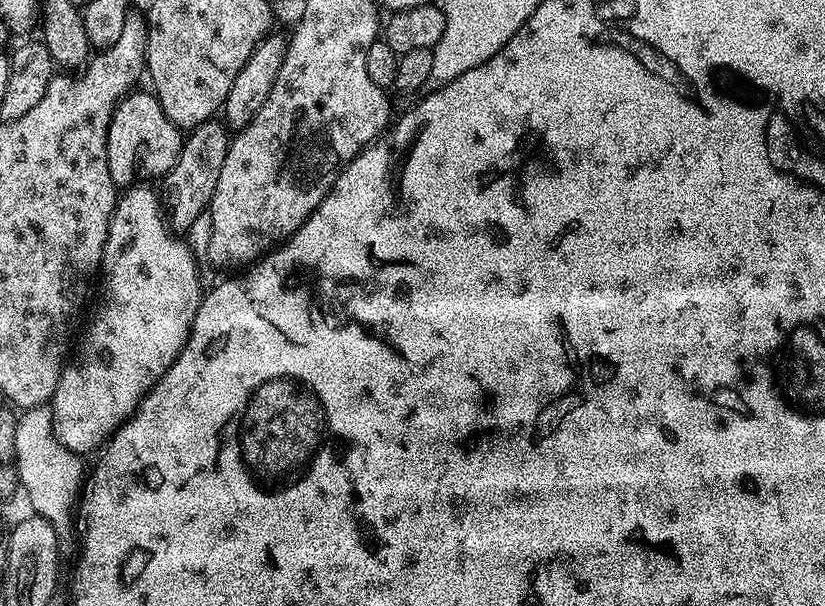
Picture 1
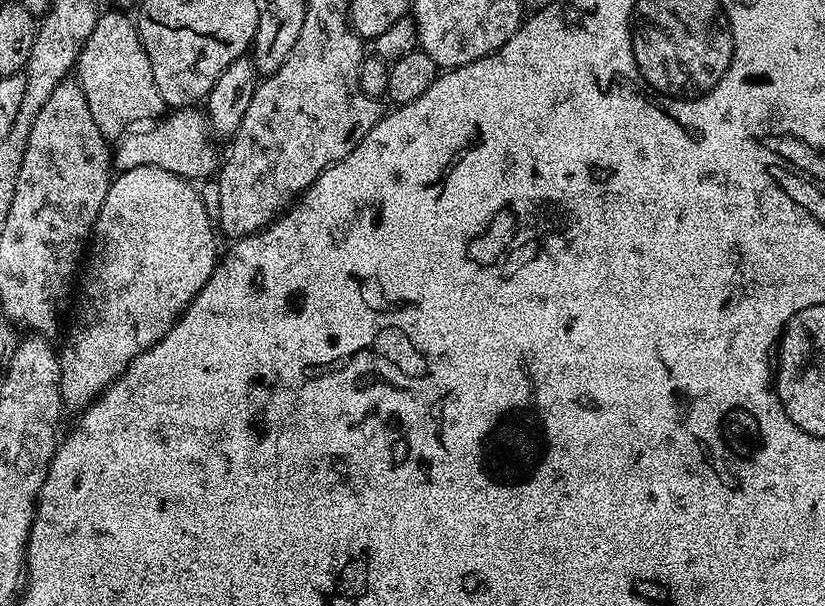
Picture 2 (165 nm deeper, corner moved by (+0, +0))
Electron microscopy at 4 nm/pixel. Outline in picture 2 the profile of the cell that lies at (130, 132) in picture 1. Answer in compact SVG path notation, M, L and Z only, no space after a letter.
M101 11L94 34L90 34L84 43L74 69L74 79L86 94L90 114L105 138L119 138L135 125L132 124L135 120L152 122L166 112L164 99L154 82L154 70L150 70L150 58L136 33L133 17L115 11Z

